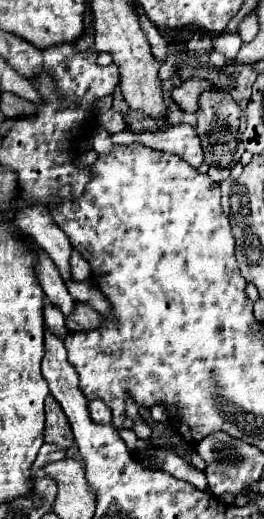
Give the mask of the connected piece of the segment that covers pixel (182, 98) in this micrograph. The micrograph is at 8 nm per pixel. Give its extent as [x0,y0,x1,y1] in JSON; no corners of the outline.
[170,79,212,113]

